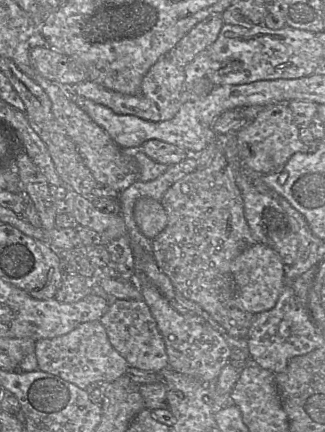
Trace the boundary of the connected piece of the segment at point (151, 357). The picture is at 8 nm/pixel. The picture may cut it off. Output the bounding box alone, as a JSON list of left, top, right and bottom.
[100,299,169,373]

